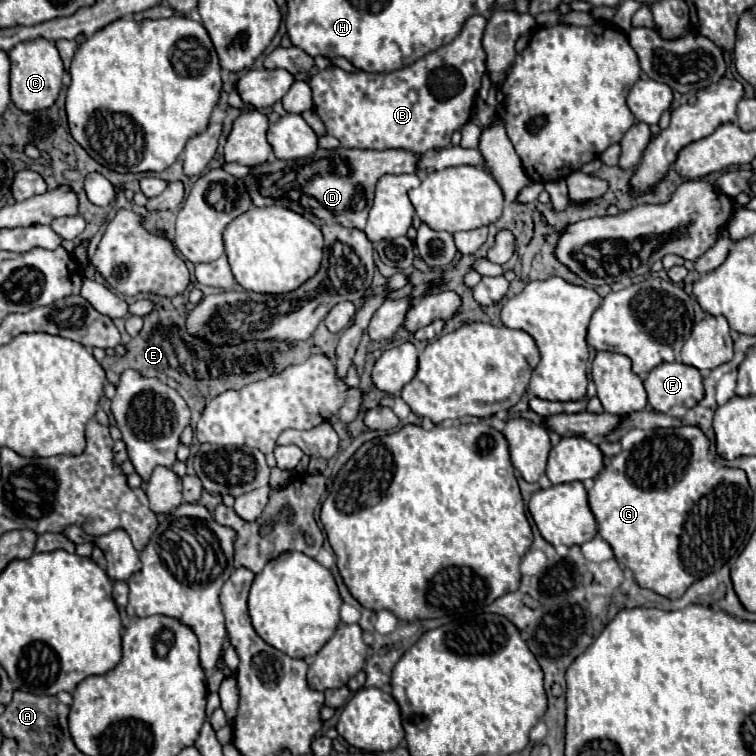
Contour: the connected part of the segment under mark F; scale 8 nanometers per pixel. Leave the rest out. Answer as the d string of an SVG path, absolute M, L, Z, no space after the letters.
M682 362L660 364L644 380L648 404L656 412L668 412L674 406L692 408L704 398L702 376L694 366Z

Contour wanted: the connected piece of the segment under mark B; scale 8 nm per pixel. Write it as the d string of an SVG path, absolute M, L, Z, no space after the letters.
M470 16L470 20L466 20L460 34L448 48L430 52L412 66L406 66L390 74L370 74L370 72L350 74L336 66L320 70L308 82L312 88L314 110L324 122L328 134L338 138L344 148L372 148L372 150L406 148L418 154L424 154L428 150L442 150L450 146L452 132L460 130L472 118L474 98L478 94L482 76L486 72L484 68L486 52L482 48L484 28L486 28L484 16Z

